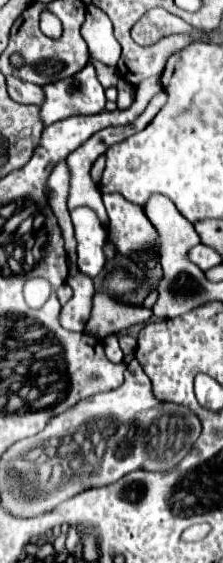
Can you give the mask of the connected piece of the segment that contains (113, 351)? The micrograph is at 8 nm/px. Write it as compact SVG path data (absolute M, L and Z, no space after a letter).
M109 335L107 339L103 339L103 345L105 345L105 353L107 353L107 357L109 357L113 363L121 363L121 361L123 361L123 353L121 353L117 335Z

